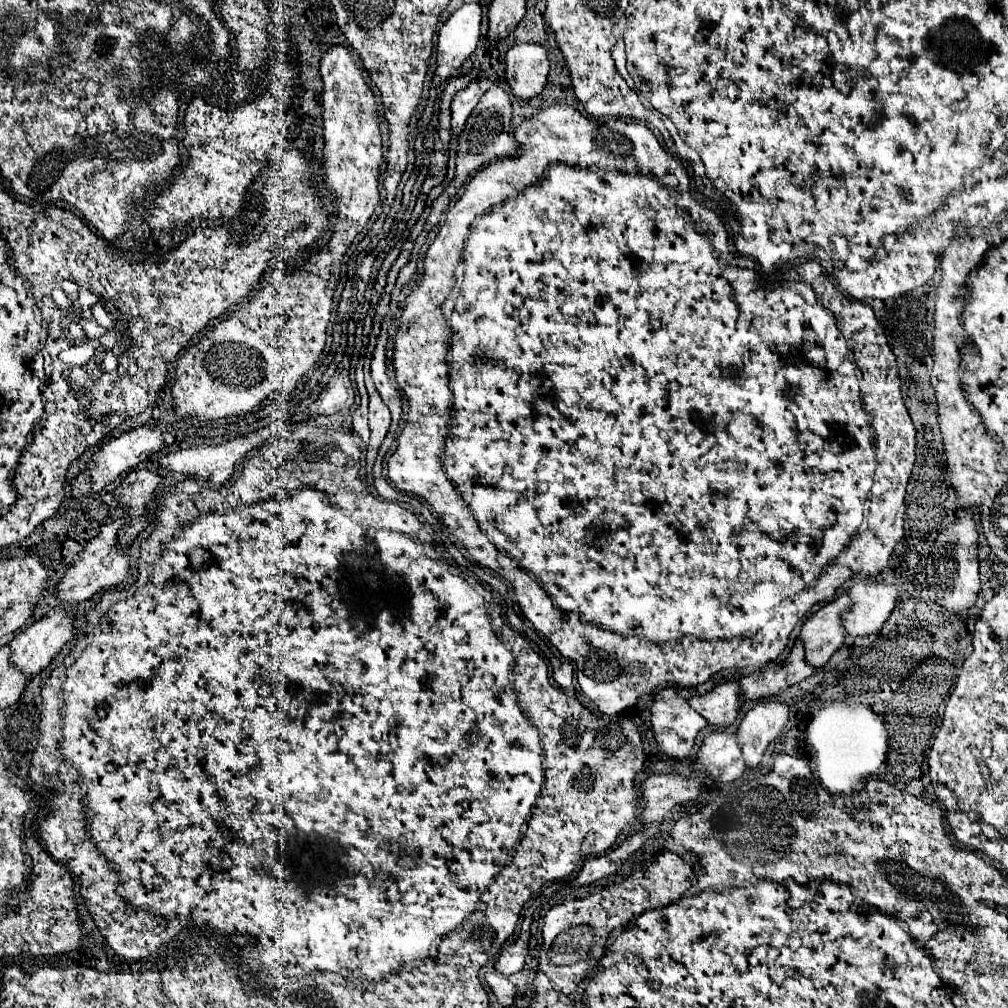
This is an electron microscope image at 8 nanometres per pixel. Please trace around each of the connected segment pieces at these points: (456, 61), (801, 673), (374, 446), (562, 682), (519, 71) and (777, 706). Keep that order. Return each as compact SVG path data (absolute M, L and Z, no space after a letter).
M463 3L439 29L437 43L437 71L433 87L447 79L455 69L459 69L479 43L481 25L481 5Z
M797 639L787 659L779 663L769 663L751 675L739 679L743 699L763 699L769 695L777 695L787 687L805 681L815 673L815 667L805 661L803 641Z
M371 355L365 357L365 367L363 367L365 385L367 385L367 391L369 391L369 429L371 429L371 441L367 445L367 477L371 477L375 455L377 455L383 439L387 437L387 431L389 431L389 425L391 425L391 413L389 413L387 405L383 403L383 399L379 397L377 389L375 389L369 365L371 365Z
M553 659L551 663L553 663L553 679L555 679L555 683L561 689L571 687L571 683L573 683L573 665L567 663L567 661L559 661L559 659Z
M537 43L513 45L505 55L505 77L513 93L531 99L541 93L549 73L549 57L545 47Z
M759 701L747 711L737 731L737 741L743 749L747 767L755 767L761 761L767 745L781 735L791 713L791 705L779 701Z

